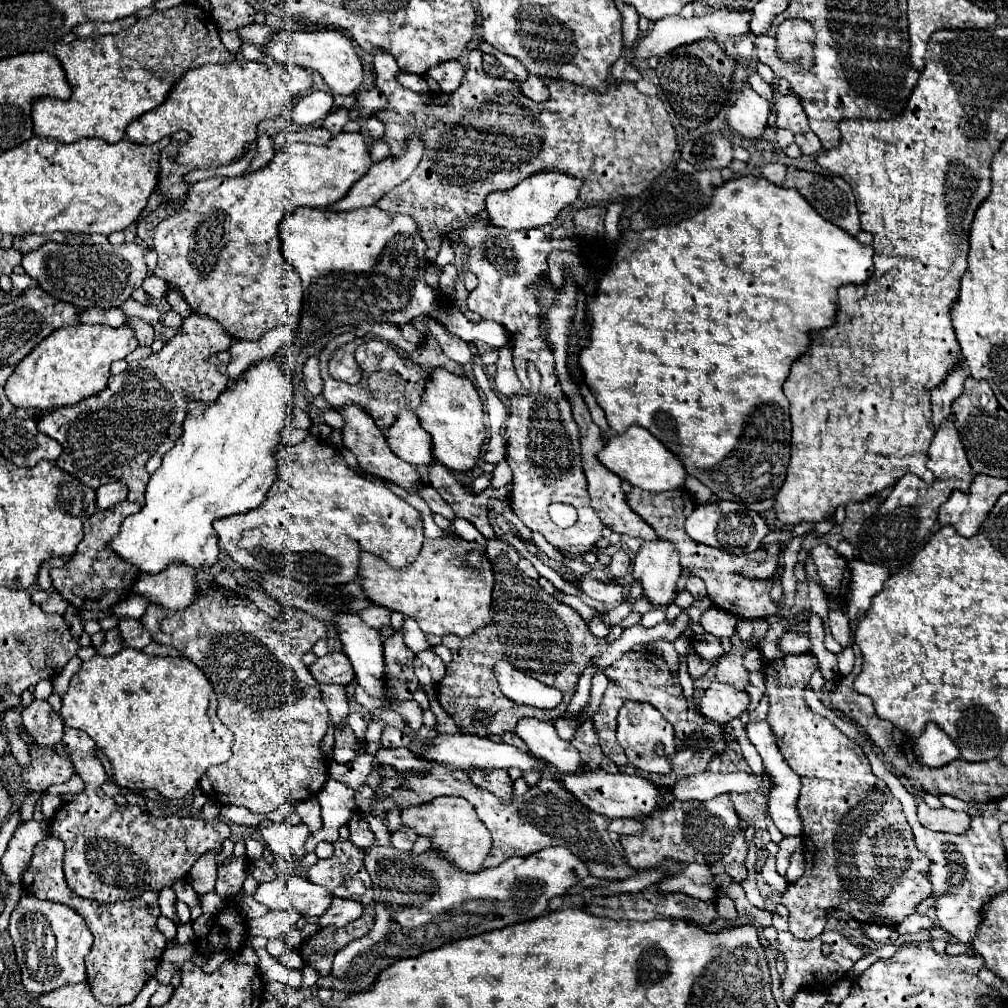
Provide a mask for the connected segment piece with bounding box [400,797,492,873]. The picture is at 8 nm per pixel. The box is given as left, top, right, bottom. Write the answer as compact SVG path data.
M436 797L424 805L408 807L402 811L402 823L414 829L418 835L432 839L432 849L444 853L456 867L464 871L480 871L482 863L492 847L490 833L484 823L478 819L474 807L462 797Z

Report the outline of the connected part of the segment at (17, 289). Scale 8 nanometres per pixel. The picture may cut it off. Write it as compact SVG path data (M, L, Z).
M14 273L14 279L12 279L12 281L14 281L14 287L12 287L10 293L12 293L14 299L18 299L26 289L32 289L32 287L38 285L30 275L16 275L16 273Z

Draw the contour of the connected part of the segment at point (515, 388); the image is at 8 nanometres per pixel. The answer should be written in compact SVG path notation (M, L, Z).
M510 345L500 349L500 359L496 363L496 375L494 375L494 391L502 397L528 395L528 391L524 391L522 383L516 379L516 371L512 367L512 347Z

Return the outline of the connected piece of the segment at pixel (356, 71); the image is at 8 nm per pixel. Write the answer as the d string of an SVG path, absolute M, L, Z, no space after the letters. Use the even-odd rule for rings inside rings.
M326 29L316 33L302 33L302 31L280 31L274 33L274 39L262 47L268 57L272 57L278 63L284 65L298 65L312 71L318 71L326 85L330 87L332 95L352 95L360 89L364 69L362 63L350 43L348 37L344 37L340 31Z

